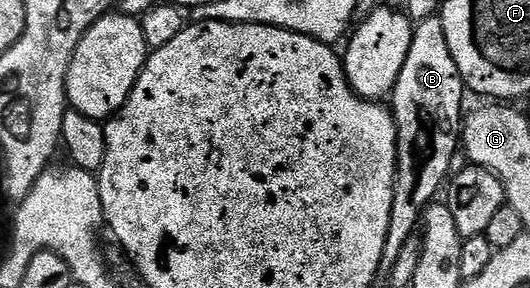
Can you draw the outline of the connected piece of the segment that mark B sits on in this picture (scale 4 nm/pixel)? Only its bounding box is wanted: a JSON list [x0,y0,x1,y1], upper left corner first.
[379,17,464,272]

